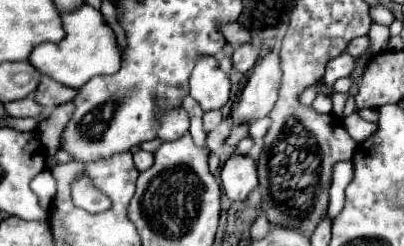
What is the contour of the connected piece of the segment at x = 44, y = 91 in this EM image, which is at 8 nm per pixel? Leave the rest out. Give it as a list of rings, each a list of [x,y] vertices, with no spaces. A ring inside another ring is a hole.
[[[43,76],[39,80],[39,86],[35,90],[35,102],[39,102],[43,108],[53,108],[57,104],[63,104],[63,102],[69,102],[73,100],[77,94],[77,90],[73,88],[67,88],[59,82],[55,82],[53,78],[49,76]]]

